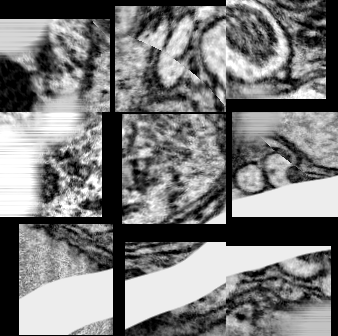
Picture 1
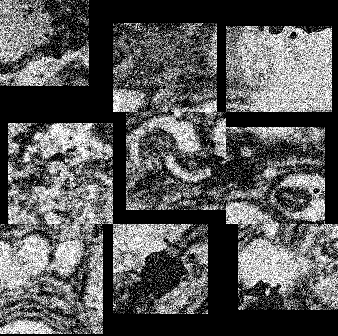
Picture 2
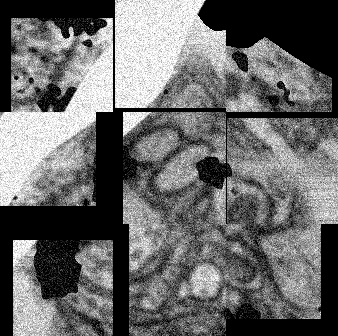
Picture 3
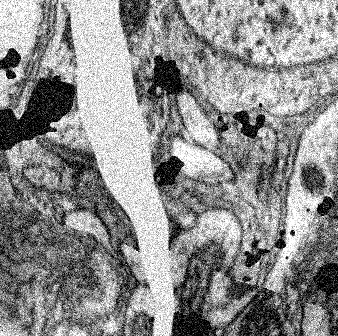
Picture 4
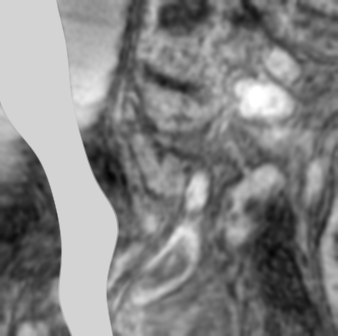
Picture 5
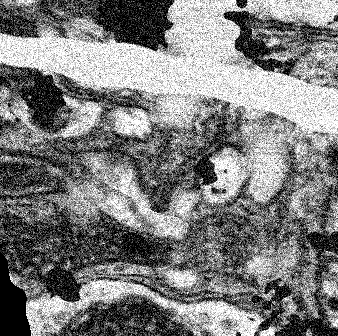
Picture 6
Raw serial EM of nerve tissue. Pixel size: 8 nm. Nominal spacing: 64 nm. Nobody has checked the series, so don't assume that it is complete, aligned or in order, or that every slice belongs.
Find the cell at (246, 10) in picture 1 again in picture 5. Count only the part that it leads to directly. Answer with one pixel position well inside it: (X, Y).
(243, 208)

